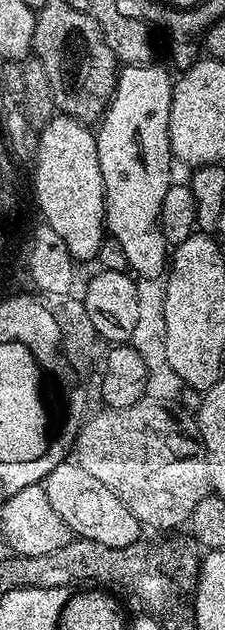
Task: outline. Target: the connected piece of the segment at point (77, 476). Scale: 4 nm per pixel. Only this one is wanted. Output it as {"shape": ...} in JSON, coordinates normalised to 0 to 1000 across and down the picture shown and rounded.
{"shape":[[[307,730],[253,738],[196,763],[213,800],[302,832],[316,849],[387,854],[427,863],[462,863],[480,870],[569,870],[569,863],[618,859],[636,852],[640,837],[627,829],[569,813],[560,802],[516,789],[444,762],[391,756],[373,743],[356,743],[342,730]]]}

